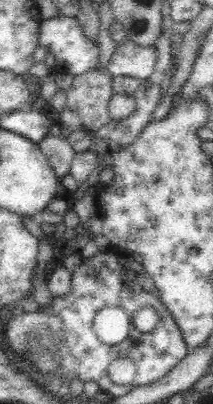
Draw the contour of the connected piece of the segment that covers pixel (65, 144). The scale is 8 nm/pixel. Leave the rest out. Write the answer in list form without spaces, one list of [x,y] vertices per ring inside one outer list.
[[[51,131],[40,142],[37,142],[37,145],[48,159],[56,177],[62,178],[69,174],[75,150],[67,138],[60,138],[56,131]]]

